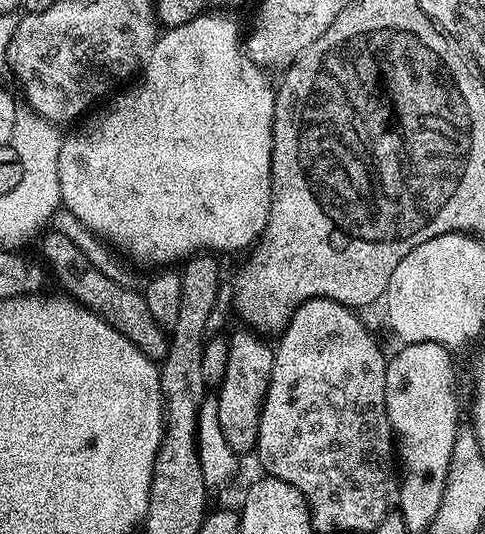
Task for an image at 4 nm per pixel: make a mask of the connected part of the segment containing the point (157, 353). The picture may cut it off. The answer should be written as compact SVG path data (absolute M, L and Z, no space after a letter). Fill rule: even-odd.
M48 230L40 238L41 251L49 261L60 287L76 303L99 315L113 325L123 336L128 337L148 359L162 361L168 355L170 340L166 330L153 317L140 290L131 289L128 284L119 283L94 268L73 241L55 230Z

